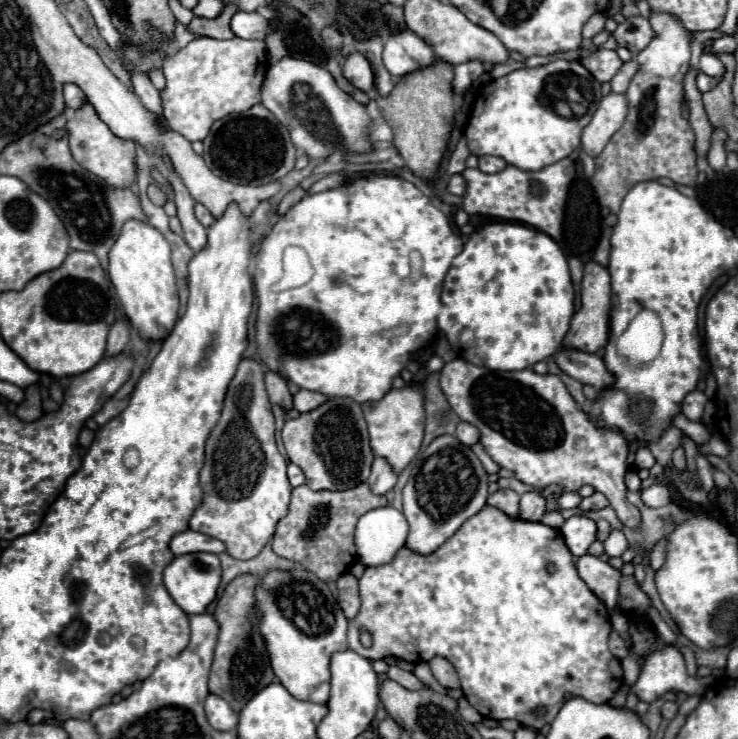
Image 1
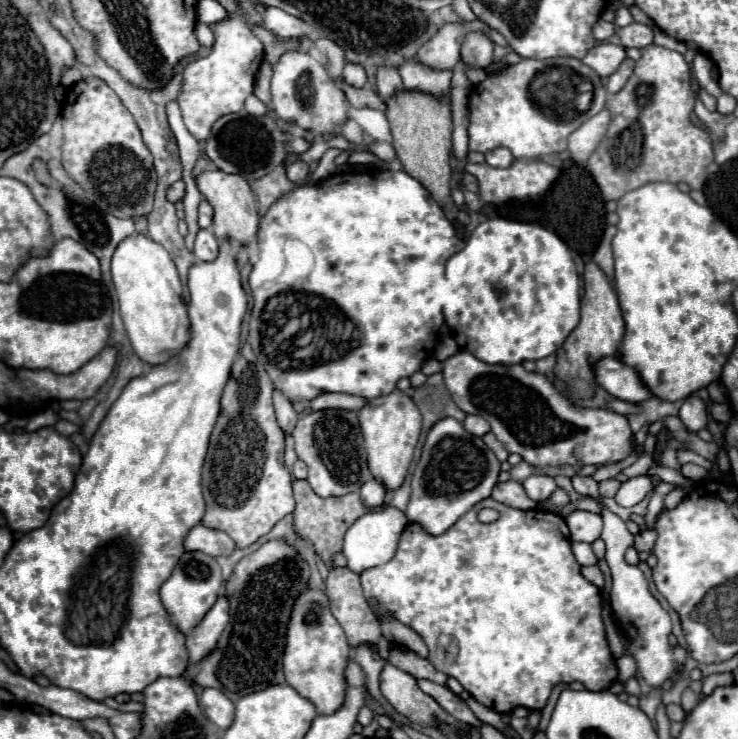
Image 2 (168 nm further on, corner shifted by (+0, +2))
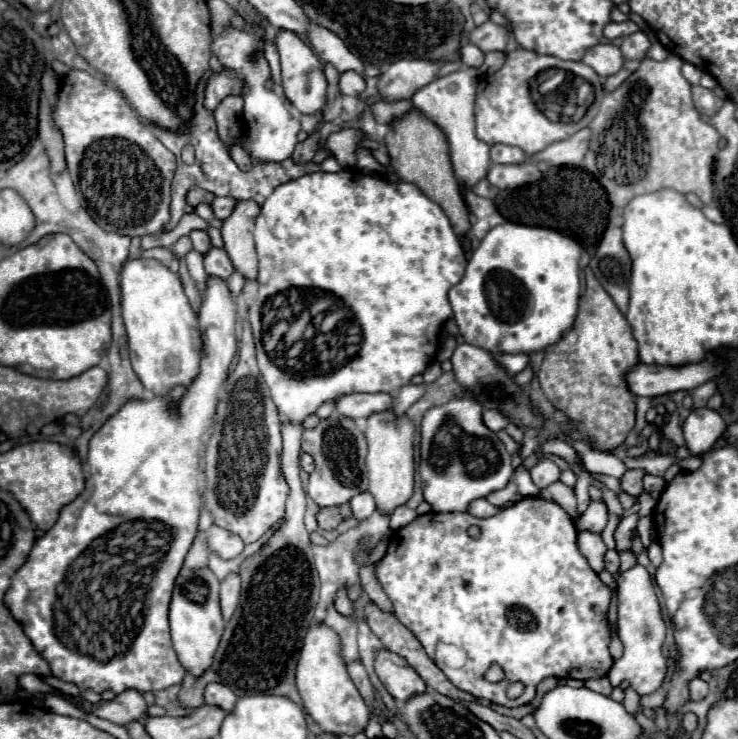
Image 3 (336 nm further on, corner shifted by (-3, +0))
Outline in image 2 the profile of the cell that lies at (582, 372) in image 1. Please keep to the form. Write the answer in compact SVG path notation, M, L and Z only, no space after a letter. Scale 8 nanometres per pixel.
M600 358L594 364L596 382L612 396L628 402L644 402L650 398L650 392L640 382L634 368L628 368L618 358Z

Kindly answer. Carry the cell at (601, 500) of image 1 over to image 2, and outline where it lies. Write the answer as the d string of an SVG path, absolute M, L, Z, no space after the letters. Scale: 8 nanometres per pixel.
M604 480L598 484L598 492L600 492L600 498L614 498L616 492L618 492L620 484L616 480Z

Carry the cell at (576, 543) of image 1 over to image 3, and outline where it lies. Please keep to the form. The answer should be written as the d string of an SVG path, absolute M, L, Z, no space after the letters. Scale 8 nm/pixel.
M591 500L591 504L587 506L587 510L583 512L581 518L577 518L577 530L591 530L601 534L605 524L607 524L607 506L603 500Z

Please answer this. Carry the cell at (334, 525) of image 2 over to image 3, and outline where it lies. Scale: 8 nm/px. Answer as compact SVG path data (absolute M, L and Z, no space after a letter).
M349 504L319 510L319 514L317 514L317 522L319 522L321 528L331 530L331 528L335 528L335 526L337 526L343 518L347 518L347 516L349 516Z

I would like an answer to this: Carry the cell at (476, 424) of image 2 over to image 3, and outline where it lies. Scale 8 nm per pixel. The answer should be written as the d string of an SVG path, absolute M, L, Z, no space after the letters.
M485 410L485 412L483 412L483 422L485 422L485 426L489 426L493 432L503 430L503 428L509 424L509 420L507 420L499 410Z

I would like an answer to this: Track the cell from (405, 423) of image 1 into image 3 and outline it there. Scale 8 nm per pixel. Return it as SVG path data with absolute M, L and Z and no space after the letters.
M393 410L371 414L367 420L367 470L369 470L369 492L375 498L377 510L383 516L391 516L397 506L403 506L413 496L413 476L415 476L415 464L413 464L413 436L415 428L409 422L409 418L401 416L397 418Z

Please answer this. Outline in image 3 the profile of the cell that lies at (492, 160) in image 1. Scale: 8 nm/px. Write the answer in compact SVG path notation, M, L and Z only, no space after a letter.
M507 144L491 146L491 162L495 164L521 164L523 160L527 160L527 154L517 146Z

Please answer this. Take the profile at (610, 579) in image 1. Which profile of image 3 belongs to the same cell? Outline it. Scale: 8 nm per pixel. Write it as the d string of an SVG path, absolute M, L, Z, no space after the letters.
M583 530L579 532L579 550L583 552L583 556L589 560L589 566L595 570L595 572L601 572L605 568L605 562L603 562L603 556L607 552L607 546L603 544L601 536L595 534L595 532L589 532L589 530Z

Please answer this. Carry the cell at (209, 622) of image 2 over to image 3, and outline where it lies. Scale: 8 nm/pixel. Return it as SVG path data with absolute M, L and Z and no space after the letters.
M231 572L223 582L221 582L221 610L223 618L229 620L237 608L241 594L241 578L237 572Z

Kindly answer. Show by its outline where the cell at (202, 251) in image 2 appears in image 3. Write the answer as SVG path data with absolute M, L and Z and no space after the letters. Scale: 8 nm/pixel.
M209 250L205 256L205 272L207 276L215 276L221 280L227 280L233 274L233 264L229 262L229 256L225 250Z

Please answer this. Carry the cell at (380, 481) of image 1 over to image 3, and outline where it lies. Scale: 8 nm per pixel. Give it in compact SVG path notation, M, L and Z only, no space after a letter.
M361 492L361 494L357 494L351 502L349 502L349 506L351 506L351 518L355 518L355 520L367 520L373 512L375 512L375 502L373 502L373 496L369 494L369 492Z

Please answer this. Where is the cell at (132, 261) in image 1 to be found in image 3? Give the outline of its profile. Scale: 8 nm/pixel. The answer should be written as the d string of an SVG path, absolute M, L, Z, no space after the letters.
M129 260L121 270L121 298L131 364L141 384L155 396L167 396L175 386L187 388L199 374L203 340L181 280L157 260Z

